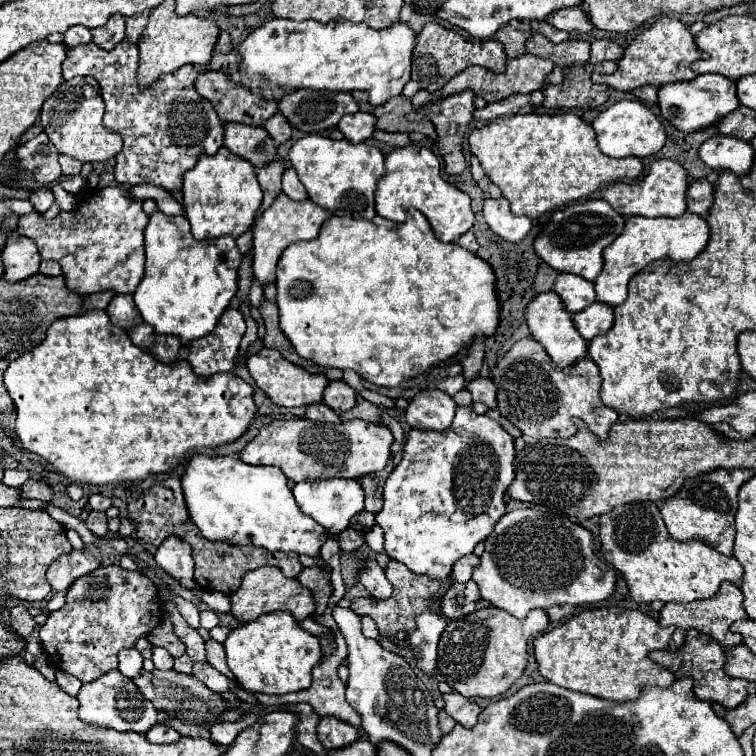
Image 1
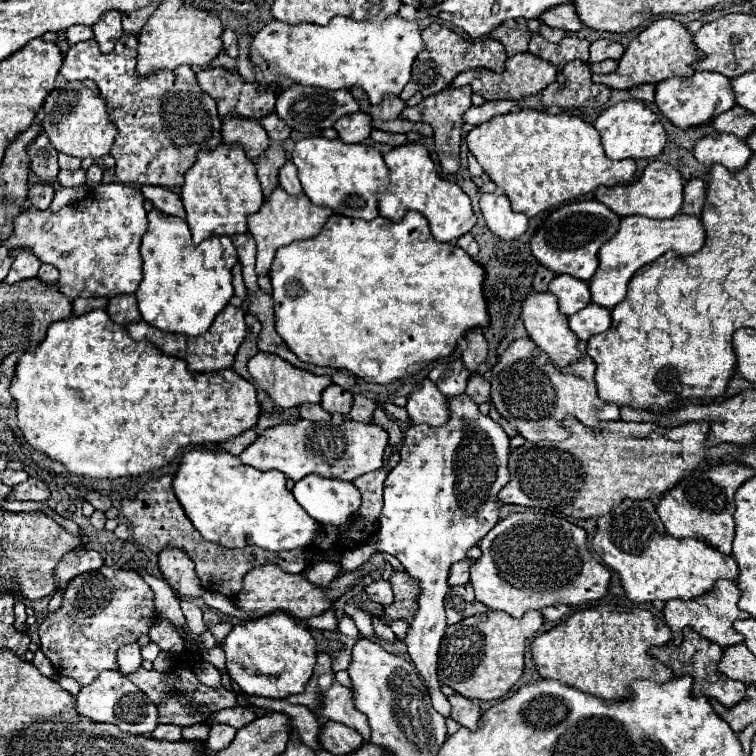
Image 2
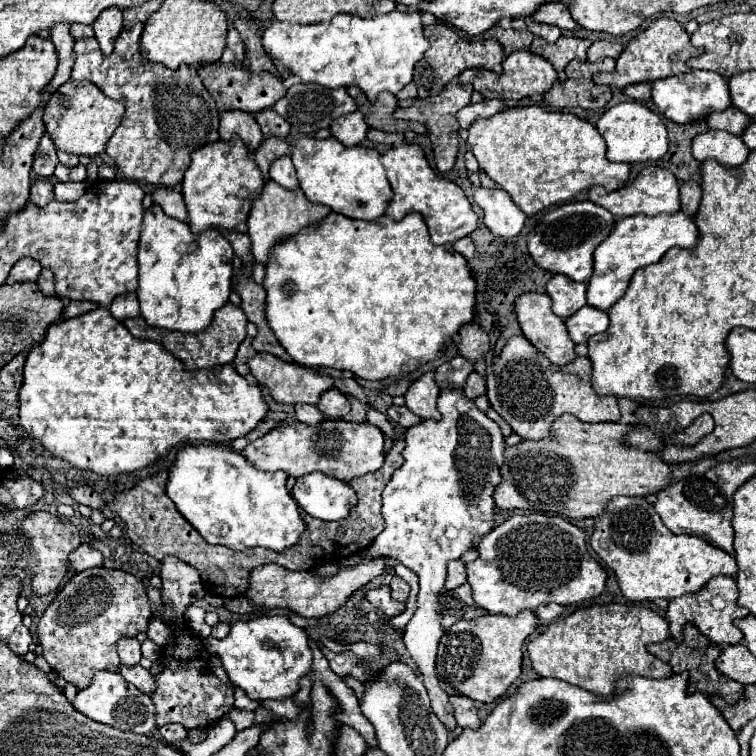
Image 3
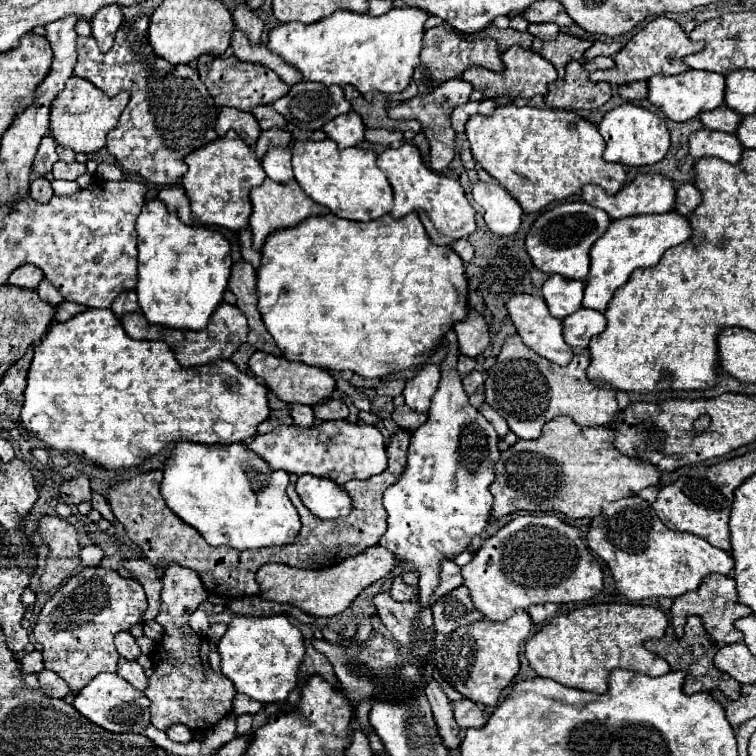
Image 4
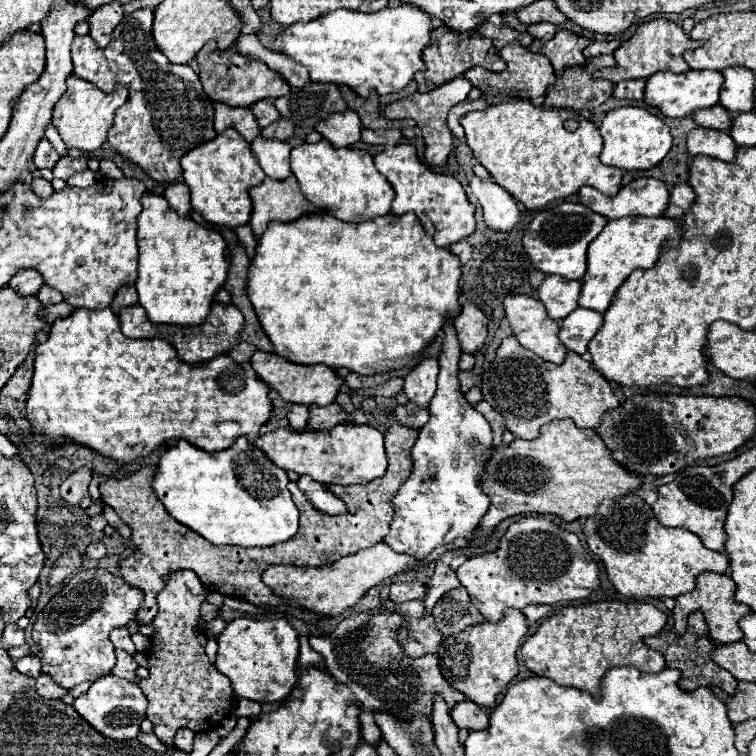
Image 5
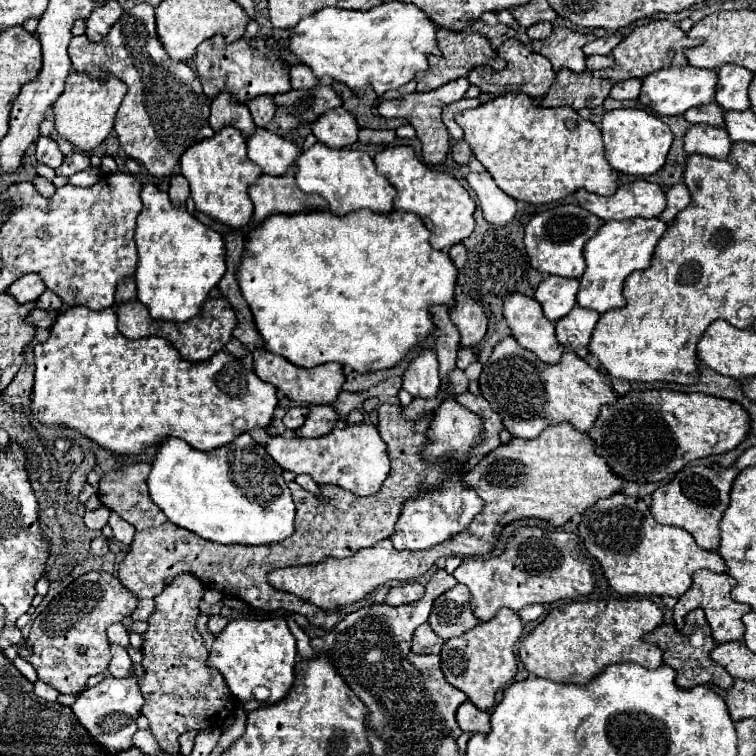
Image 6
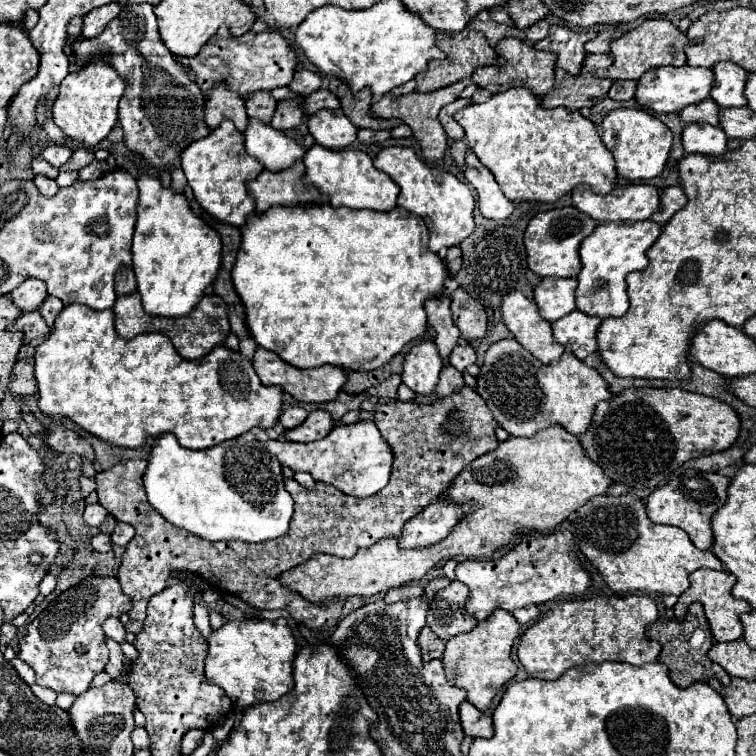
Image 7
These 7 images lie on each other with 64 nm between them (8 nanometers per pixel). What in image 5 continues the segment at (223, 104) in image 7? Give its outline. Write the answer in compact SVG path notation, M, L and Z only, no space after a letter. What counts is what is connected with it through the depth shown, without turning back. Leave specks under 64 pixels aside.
M216 104L214 128L218 134L226 128L234 128L242 134L246 142L256 140L256 136L260 134L260 126L256 124L256 118L252 116L250 108L232 108L226 104Z

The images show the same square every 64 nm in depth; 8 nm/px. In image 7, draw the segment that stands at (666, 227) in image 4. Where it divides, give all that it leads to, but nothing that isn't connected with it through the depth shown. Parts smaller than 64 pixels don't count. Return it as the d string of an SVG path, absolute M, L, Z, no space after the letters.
M652 220L640 222L604 222L582 242L580 260L582 272L578 274L576 288L576 308L590 316L622 316L628 310L626 296L626 276L634 270L644 270L648 266L648 248L660 236L662 226Z

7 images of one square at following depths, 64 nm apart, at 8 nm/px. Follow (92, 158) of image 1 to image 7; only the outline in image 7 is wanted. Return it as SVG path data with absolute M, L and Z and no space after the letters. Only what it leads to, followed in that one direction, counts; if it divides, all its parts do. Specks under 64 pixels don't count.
M88 64L84 68L72 70L66 78L64 84L60 84L60 92L54 102L54 122L56 126L64 132L68 140L82 148L96 148L110 130L114 128L118 120L118 102L124 94L126 80L120 78L110 66L106 64Z

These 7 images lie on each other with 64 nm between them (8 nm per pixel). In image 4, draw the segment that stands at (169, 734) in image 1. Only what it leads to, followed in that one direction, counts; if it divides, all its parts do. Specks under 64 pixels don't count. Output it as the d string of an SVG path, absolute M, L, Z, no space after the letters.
M174 724L166 730L168 738L174 740L174 742L190 742L192 740L192 732L184 726L184 724Z

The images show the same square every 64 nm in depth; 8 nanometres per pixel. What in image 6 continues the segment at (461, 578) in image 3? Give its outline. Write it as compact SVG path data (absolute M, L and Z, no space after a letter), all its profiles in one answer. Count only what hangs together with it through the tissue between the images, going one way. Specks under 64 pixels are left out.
M438 568L426 586L422 600L406 606L372 604L360 608L334 626L324 638L312 638L310 644L316 652L322 652L346 684L368 706L370 726L394 744L406 744L412 748L412 736L422 736L422 744L434 754L436 742L446 732L460 736L456 724L456 708L466 702L464 692L452 688L440 670L440 656L416 656L410 652L414 630L430 616L434 600L446 590L454 588L456 578L444 568Z

